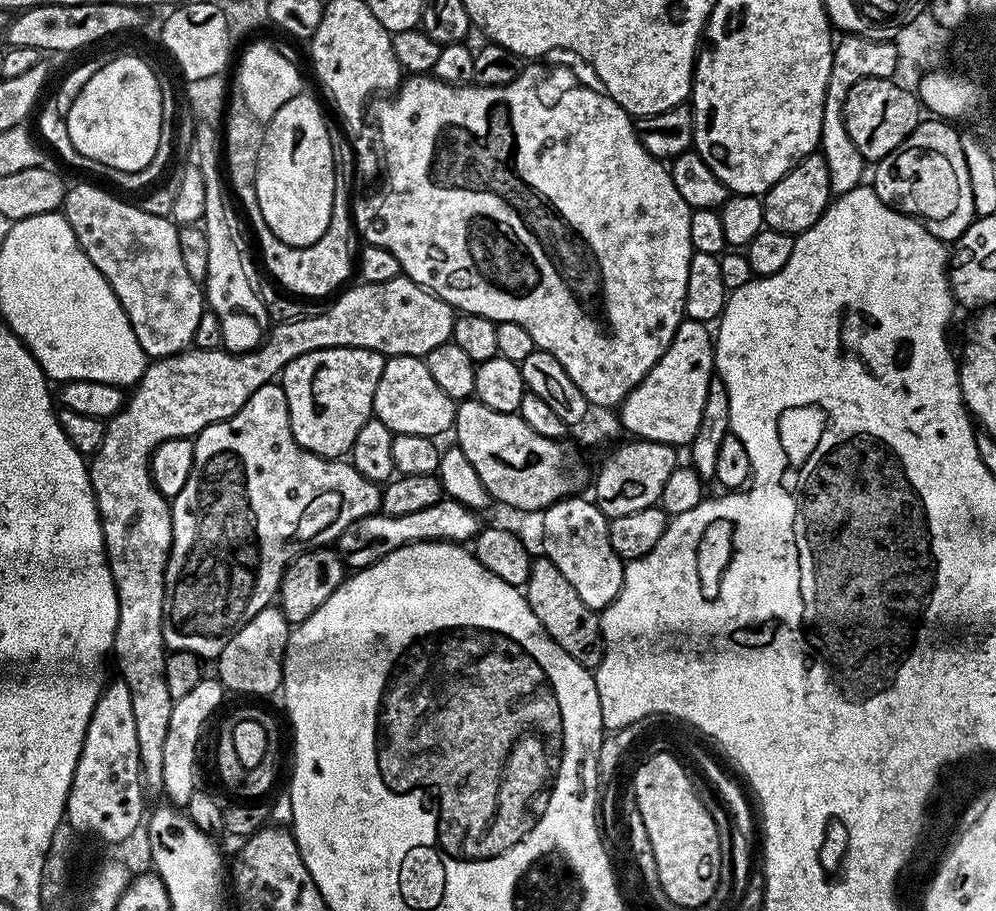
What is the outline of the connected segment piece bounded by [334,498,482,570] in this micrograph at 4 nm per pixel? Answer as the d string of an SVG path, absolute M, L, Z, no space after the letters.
M447 498L439 500L434 506L426 506L426 510L417 510L415 514L363 516L355 520L350 526L346 526L346 530L342 530L342 534L334 542L334 548L340 553L345 569L368 568L371 564L376 564L382 558L386 558L386 554L390 554L399 548L405 548L408 544L421 544L427 540L441 542L471 541L482 527L482 521L476 516L479 515L473 509Z

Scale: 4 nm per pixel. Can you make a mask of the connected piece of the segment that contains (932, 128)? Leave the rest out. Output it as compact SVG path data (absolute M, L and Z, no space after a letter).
M928 118L886 158L875 161L876 173L870 176L878 198L890 207L915 216L930 234L942 241L954 242L965 232L977 214L974 194L970 194L970 174L964 157L964 140L951 123Z

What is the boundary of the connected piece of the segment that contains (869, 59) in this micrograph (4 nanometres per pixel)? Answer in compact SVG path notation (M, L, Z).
M844 34L835 41L832 50L832 65L830 66L830 78L826 82L826 98L822 110L822 134L820 135L819 151L826 158L826 170L830 170L830 186L833 193L843 194L861 187L866 161L854 146L850 134L846 134L846 122L844 121L844 103L846 94L854 82L865 80L871 76L883 76L892 78L896 72L896 64L899 62L901 49L895 43L886 40L871 40L865 36L853 36Z

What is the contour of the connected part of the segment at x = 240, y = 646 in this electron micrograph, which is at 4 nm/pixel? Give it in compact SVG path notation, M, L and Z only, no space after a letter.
M279 607L263 608L246 626L242 626L226 642L218 658L218 679L229 693L245 692L248 696L268 696L281 687L284 679L284 652L288 648L290 625Z

